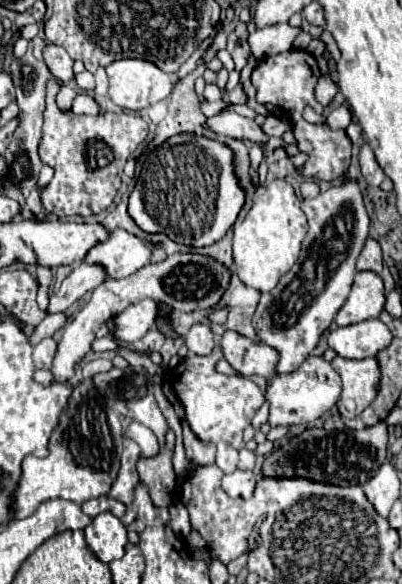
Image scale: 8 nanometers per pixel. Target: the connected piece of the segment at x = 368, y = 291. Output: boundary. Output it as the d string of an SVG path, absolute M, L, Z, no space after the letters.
M358 271L352 283L352 291L336 315L338 327L360 323L366 319L380 317L386 303L384 281L378 273Z

